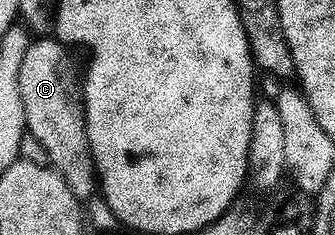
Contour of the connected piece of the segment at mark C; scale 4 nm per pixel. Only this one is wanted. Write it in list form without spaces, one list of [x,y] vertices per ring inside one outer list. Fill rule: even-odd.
[[[51,36],[30,41],[18,71],[18,89],[21,91],[28,133],[41,142],[48,154],[49,164],[60,173],[74,196],[88,200],[96,193],[98,173],[88,141],[79,77],[68,52],[66,45]]]

